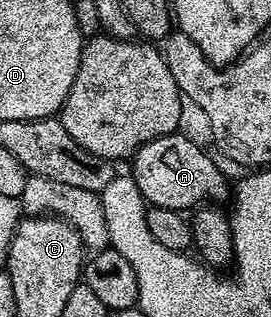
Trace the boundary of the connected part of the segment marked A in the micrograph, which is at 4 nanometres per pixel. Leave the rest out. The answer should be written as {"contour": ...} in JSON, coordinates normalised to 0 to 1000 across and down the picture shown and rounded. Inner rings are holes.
{"contour":[[[620,423],[557,442],[506,470],[483,502],[487,584],[506,590],[524,628],[550,650],[631,656],[672,669],[708,666],[745,644],[815,644],[849,621],[849,565],[808,536],[790,489],[690,442],[675,426]]]}

